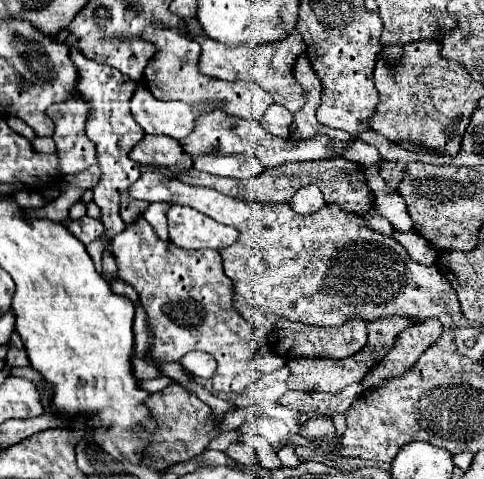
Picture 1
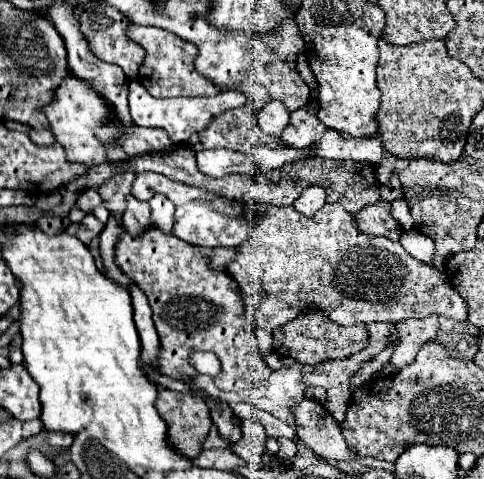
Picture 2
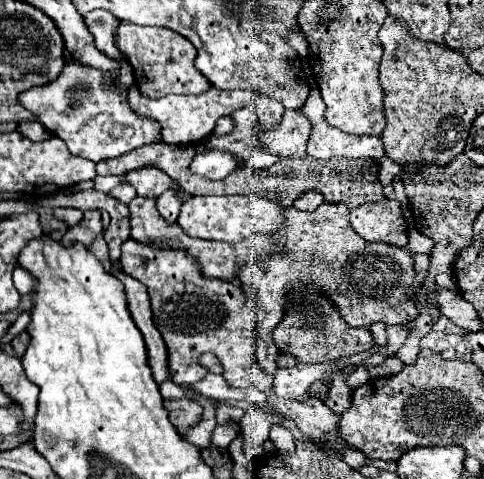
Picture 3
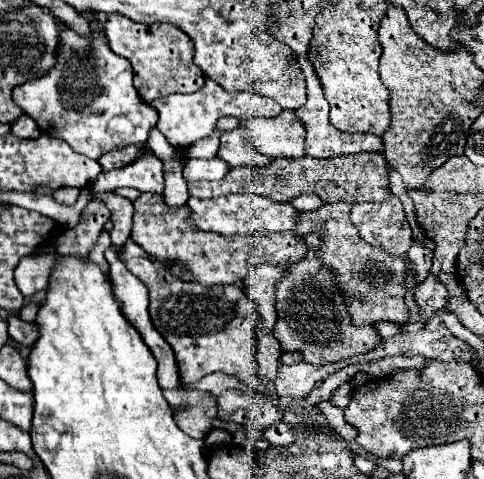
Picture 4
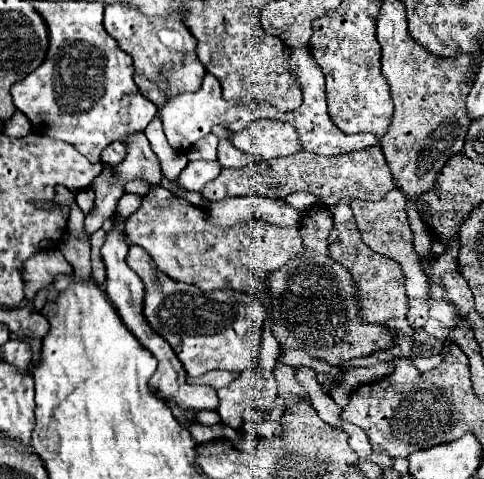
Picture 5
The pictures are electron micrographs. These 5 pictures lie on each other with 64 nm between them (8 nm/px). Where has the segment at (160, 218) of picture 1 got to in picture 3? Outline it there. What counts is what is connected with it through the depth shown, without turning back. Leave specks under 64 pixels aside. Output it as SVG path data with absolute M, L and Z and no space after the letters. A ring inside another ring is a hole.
M176 190L164 192L164 194L160 194L156 198L156 208L158 208L160 216L164 216L164 220L168 220L170 224L174 224L178 220L180 206L182 206L182 202L178 200L178 192Z

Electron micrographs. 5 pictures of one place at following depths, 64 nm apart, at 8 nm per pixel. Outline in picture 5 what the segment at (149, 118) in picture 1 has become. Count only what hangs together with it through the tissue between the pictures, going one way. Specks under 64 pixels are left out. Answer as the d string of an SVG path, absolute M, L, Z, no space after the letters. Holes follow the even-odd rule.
M206 74L202 88L194 94L180 94L170 100L160 108L160 120L164 126L164 134L168 138L168 144L178 150L178 152L188 152L200 138L212 132L216 124L240 132L240 128L246 128L250 122L256 120L256 100L240 100L240 102L228 102L222 98L220 82L214 80L212 74Z

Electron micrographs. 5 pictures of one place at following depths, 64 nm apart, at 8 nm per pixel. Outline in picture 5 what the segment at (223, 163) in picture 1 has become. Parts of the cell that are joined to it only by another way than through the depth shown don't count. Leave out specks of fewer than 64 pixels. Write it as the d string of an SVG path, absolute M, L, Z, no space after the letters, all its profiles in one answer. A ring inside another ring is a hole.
M196 160L196 162L188 162L188 166L182 170L178 184L184 186L186 190L202 190L206 182L214 180L218 174L222 172L220 162L208 162L208 160Z

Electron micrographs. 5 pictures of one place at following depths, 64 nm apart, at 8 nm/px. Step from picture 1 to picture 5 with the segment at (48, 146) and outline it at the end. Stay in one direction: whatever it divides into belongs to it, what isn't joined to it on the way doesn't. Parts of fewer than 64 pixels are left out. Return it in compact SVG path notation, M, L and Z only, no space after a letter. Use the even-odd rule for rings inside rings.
M16 112L10 120L6 120L6 126L4 126L6 136L28 136L32 132L34 132L34 128L22 112Z

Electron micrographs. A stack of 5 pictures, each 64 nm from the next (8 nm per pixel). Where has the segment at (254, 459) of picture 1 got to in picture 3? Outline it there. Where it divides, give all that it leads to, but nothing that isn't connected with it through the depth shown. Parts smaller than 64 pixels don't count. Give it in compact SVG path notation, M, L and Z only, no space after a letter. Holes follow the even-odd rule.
M256 408L248 412L242 420L244 426L244 454L248 460L254 460L258 456L264 456L262 444L268 440L270 426L272 426L272 414Z

